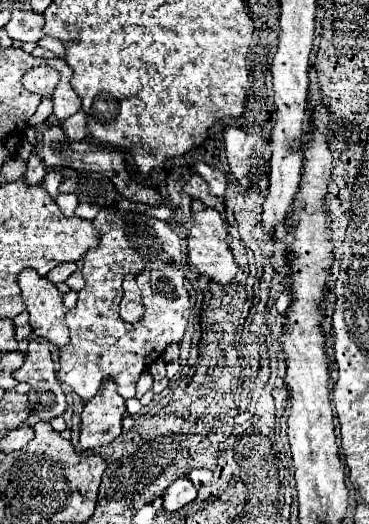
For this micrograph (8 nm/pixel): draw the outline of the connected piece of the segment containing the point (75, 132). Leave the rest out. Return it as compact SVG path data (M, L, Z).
M78 110L74 116L66 118L64 120L64 132L70 140L84 140L86 138L86 122L88 122L88 116Z

